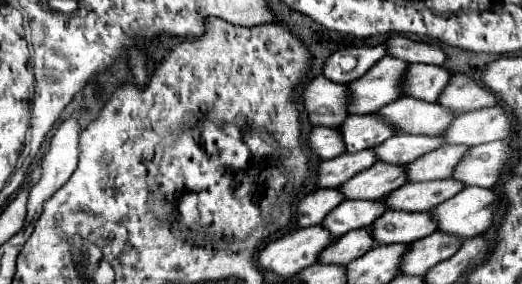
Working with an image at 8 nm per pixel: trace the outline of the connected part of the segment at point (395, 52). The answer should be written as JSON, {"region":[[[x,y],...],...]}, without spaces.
{"region":[[[395,35],[387,41],[389,55],[399,57],[407,63],[431,63],[431,65],[443,65],[447,61],[445,51],[435,43],[425,41],[413,41],[403,35]]]}

